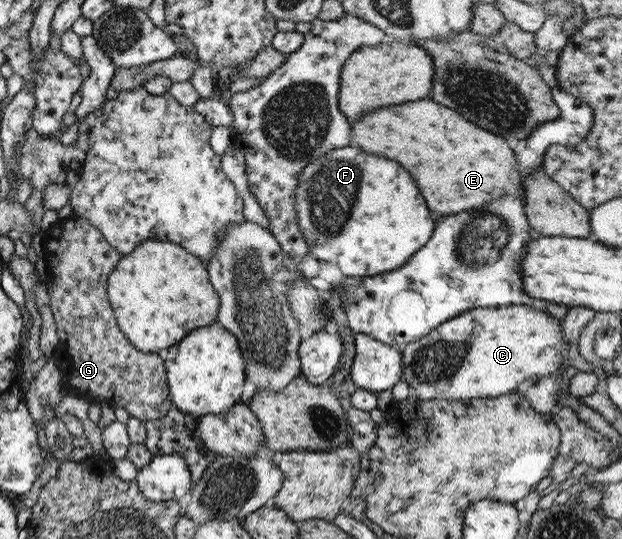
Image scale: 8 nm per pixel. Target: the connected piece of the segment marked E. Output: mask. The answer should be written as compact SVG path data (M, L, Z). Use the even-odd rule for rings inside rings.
M420 99L420 101L408 101L408 103L402 102L402 104L398 105L382 106L380 109L374 109L374 111L370 111L370 113L366 113L364 117L360 117L358 121L352 123L352 145L358 147L358 149L362 149L364 153L380 155L380 157L386 157L386 159L390 159L390 161L400 163L400 165L410 173L410 177L414 177L414 183L418 185L418 191L420 191L422 197L426 199L428 209L432 209L432 213L436 213L436 215L440 215L440 217L442 217L442 215L452 215L452 213L458 213L458 211L464 211L464 209L474 211L474 209L484 208L490 200L496 200L496 198L500 198L500 196L516 196L516 198L522 196L522 200L525 200L525 195L522 195L522 192L525 191L522 191L523 185L520 182L518 163L513 151L506 144L505 138L496 137L496 135L492 135L492 133L488 133L488 131L472 125L470 121L466 121L466 119L464 119L462 115L458 115L456 111L446 109L444 105L438 105L438 103L430 101L430 99Z

